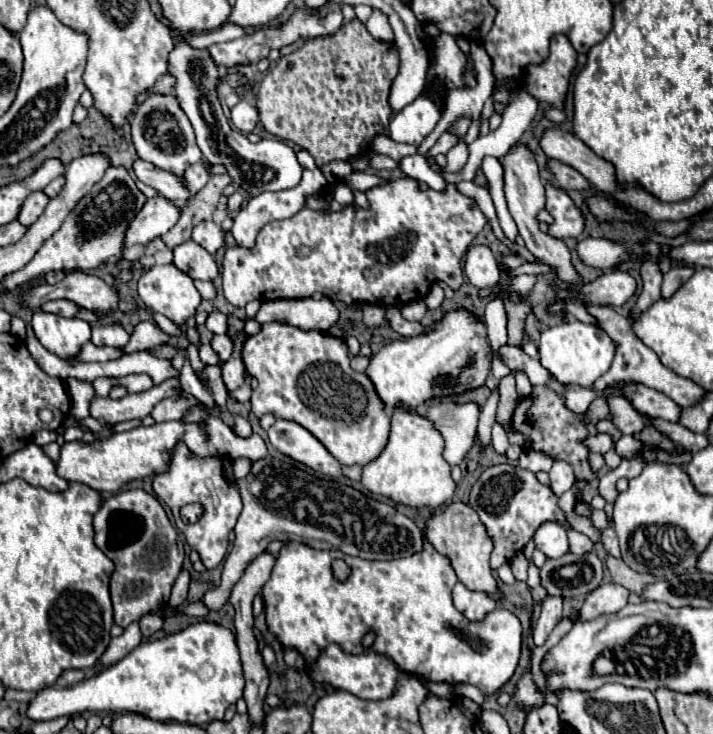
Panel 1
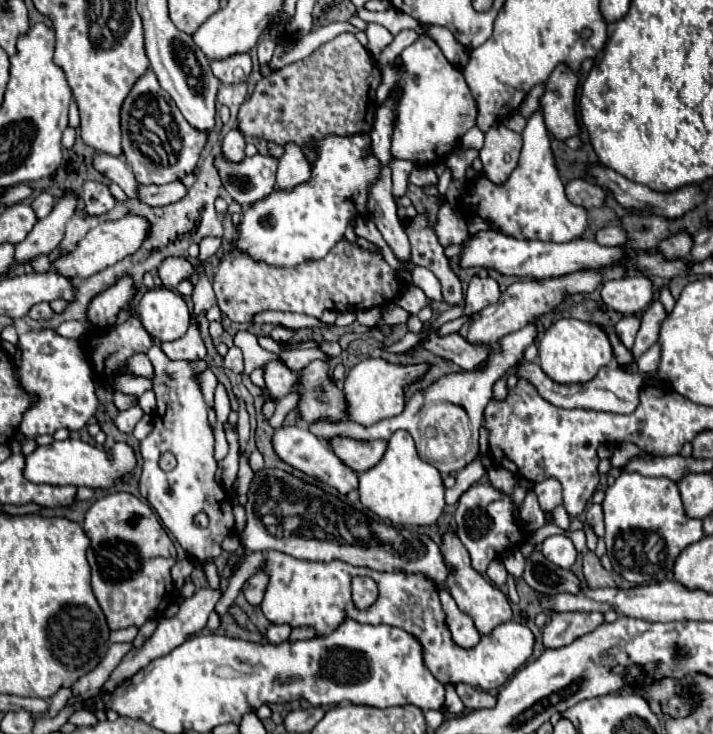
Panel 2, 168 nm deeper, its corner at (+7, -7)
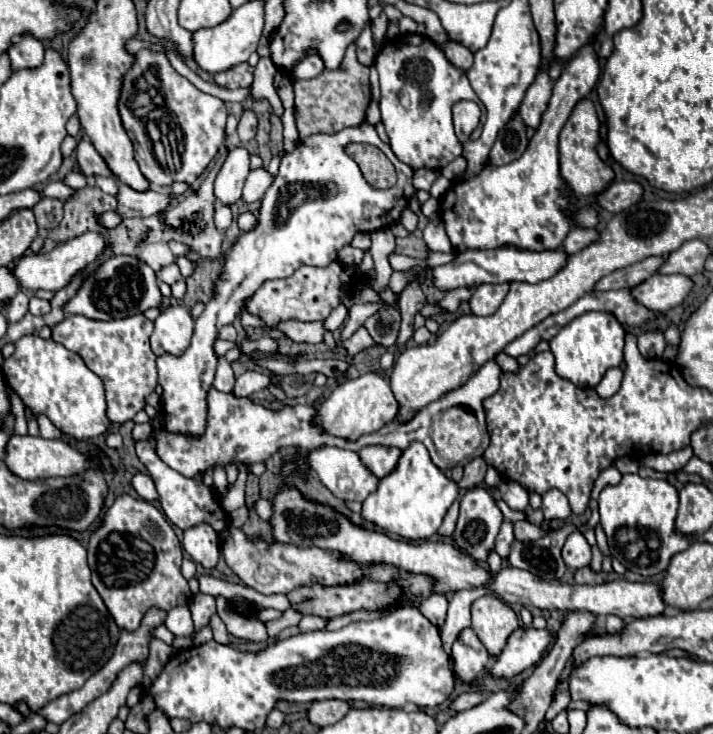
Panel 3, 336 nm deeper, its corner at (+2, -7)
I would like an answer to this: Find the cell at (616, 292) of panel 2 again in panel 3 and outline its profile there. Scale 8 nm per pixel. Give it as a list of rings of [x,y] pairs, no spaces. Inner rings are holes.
[[[655,274],[637,286],[633,290],[633,296],[637,302],[641,302],[651,310],[667,312],[679,306],[689,296],[691,290],[693,280],[685,274],[669,274],[669,276]]]

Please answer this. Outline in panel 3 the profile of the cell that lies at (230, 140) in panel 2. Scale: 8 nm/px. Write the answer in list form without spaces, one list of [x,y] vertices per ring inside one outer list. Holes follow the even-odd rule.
[[[233,148],[217,174],[215,198],[225,206],[233,206],[241,198],[241,188],[249,170],[249,152],[245,148]]]

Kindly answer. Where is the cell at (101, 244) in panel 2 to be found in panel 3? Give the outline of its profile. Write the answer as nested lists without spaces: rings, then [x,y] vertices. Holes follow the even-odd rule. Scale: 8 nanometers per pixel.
[[[87,232],[87,234],[81,234],[65,244],[57,244],[51,252],[45,252],[45,254],[31,254],[31,256],[23,256],[19,262],[13,264],[13,276],[17,278],[19,282],[19,288],[21,290],[29,290],[29,292],[35,292],[39,288],[43,290],[61,290],[75,272],[83,270],[89,262],[93,262],[99,254],[103,254],[103,238],[97,234],[97,232]]]

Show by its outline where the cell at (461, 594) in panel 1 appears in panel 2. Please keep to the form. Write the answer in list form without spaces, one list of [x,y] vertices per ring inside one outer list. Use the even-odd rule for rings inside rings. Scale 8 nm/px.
[[[440,590],[440,602],[442,602],[442,608],[444,608],[444,612],[446,612],[446,624],[448,624],[450,632],[452,632],[454,642],[456,642],[458,646],[462,646],[462,648],[470,648],[470,646],[478,644],[480,632],[476,630],[472,618],[468,618],[468,614],[464,614],[464,612],[456,606],[456,602],[454,602],[454,598],[450,596],[448,590]]]

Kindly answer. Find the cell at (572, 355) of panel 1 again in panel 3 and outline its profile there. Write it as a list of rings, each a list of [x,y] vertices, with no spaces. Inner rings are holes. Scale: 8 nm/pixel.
[[[587,312],[563,326],[549,344],[551,352],[555,354],[559,376],[571,380],[579,388],[595,388],[597,382],[601,382],[605,376],[605,370],[623,362],[625,328],[609,312]]]

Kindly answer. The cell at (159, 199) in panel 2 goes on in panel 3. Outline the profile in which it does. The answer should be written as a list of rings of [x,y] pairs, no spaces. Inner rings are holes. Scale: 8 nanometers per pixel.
[[[119,184],[117,192],[117,214],[121,218],[141,218],[141,216],[153,216],[157,212],[163,212],[169,204],[169,194],[159,194],[153,190],[137,192],[125,184]]]

